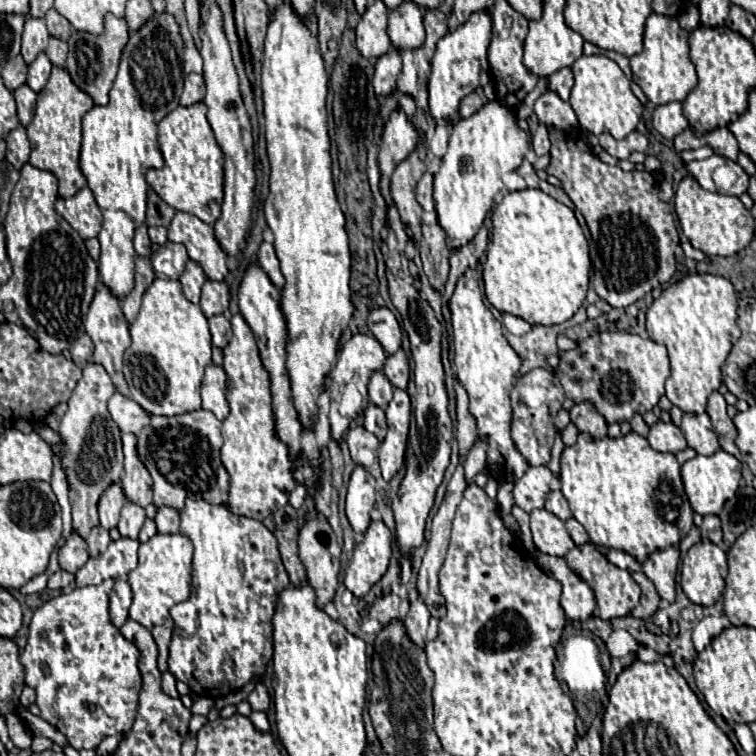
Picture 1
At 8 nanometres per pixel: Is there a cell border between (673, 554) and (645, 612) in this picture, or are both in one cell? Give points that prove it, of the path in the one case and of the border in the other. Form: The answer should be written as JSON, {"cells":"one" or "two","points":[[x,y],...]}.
{"cells":"two","points":[[642,571],[655,585],[657,594],[661,597],[663,604]]}

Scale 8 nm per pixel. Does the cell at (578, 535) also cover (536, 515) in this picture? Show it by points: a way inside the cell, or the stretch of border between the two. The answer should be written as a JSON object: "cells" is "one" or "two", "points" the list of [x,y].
{"cells":"two","points":[[564,521],[569,536],[571,536],[571,540],[576,545]]}

